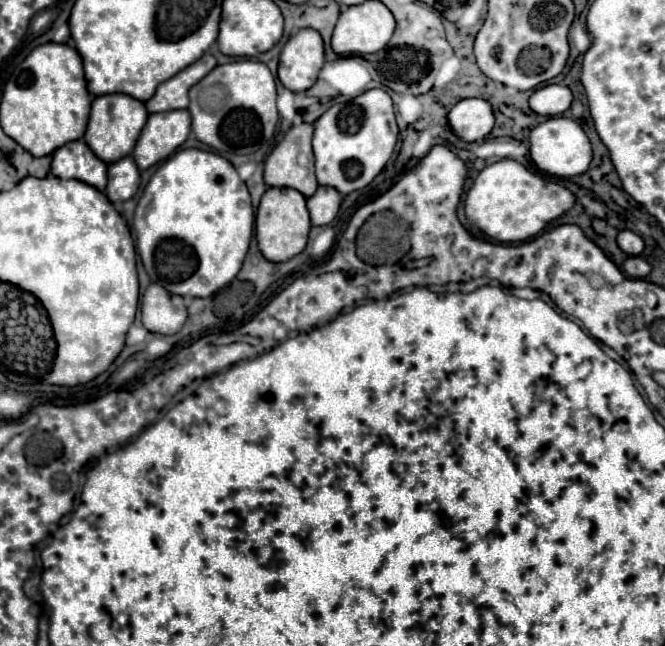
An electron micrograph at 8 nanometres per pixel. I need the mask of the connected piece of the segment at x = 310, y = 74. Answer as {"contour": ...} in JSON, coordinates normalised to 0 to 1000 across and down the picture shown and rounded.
{"contour":[[[451,45],[421,82],[418,122],[436,141],[466,138],[487,101],[487,63],[475,45]]]}

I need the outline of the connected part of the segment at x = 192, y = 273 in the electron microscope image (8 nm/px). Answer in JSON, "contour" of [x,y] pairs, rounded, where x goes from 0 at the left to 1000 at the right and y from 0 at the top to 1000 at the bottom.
{"contour":[[[271,231],[223,280],[202,327],[205,379],[229,435],[262,457],[316,460],[361,420],[382,358],[382,324],[352,255],[322,234]]]}

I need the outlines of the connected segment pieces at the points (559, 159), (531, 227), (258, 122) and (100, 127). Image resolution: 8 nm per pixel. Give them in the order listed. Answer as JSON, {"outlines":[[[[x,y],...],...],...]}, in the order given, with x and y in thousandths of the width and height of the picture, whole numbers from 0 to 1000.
{"outlines":[[[[830,181],[800,200],[797,240],[800,240],[800,249],[815,265],[836,271],[836,274],[863,274],[884,262],[884,255],[890,249],[890,224],[887,224],[887,215],[881,212],[878,200],[866,187],[851,184],[851,181]]],[[[755,246],[734,255],[716,274],[710,293],[701,299],[701,333],[734,367],[755,376],[776,376],[812,364],[827,342],[848,333],[854,324],[860,324],[863,314],[863,299],[854,296],[848,286],[836,280],[821,280],[779,249]]],[[[364,91],[328,101],[286,138],[283,172],[289,178],[289,203],[295,212],[334,240],[376,240],[391,231],[403,231],[418,190],[412,119],[403,101],[391,94]]],[[[165,144],[165,147],[150,147],[141,150],[138,156],[138,175],[135,175],[135,190],[126,209],[126,218],[135,224],[135,231],[159,252],[177,249],[177,243],[189,243],[202,234],[202,224],[211,212],[214,197],[220,193],[223,172],[220,163],[195,147],[186,144]]]]}

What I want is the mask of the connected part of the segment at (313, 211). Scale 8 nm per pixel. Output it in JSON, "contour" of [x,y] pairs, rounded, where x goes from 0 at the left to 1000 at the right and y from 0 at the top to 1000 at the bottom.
{"contour":[[[481,286],[469,305],[463,305],[463,327],[469,348],[493,348],[514,314],[514,302],[502,289]]]}

